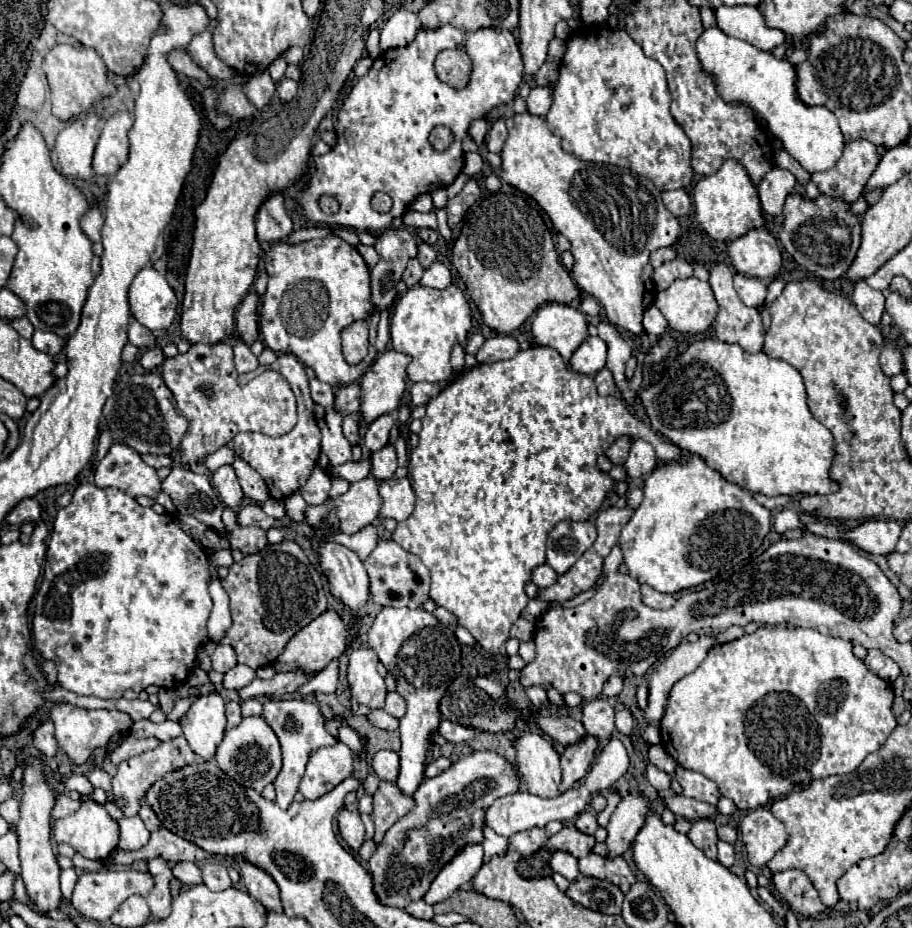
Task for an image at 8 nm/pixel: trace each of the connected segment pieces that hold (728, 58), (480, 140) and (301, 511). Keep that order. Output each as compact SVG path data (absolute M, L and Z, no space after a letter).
M707 28L699 40L697 40L697 56L701 60L703 70L707 70L711 76L715 76L715 84L719 88L719 94L727 100L727 102L741 102L747 104L751 110L755 110L757 114L761 114L767 124L769 124L769 132L773 136L777 136L783 142L783 148L809 172L825 172L835 168L835 164L839 162L839 158L843 156L843 148L845 148L845 138L839 130L837 118L833 112L829 112L823 106L805 106L797 100L797 92L795 92L795 68L783 58L777 60L771 52L763 52L751 44L747 44L745 40L739 38L731 38L727 34L723 34L719 28Z
M485 119L475 120L471 123L468 134L474 142L480 147L484 144L485 136L488 132L489 124Z
M295 492L295 494L291 494L291 496L285 500L285 510L287 510L287 516L289 516L293 522L301 524L301 522L305 520L307 502L303 500L303 496L301 496L299 492Z

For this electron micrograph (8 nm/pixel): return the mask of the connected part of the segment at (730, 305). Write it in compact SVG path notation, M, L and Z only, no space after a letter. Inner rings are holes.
M719 262L713 266L711 270L711 278L709 278L709 284L713 288L713 294L717 298L717 304L719 304L719 314L717 314L717 320L715 320L715 334L721 342L735 342L739 344L743 350L747 352L761 352L763 350L763 322L761 322L761 316L759 316L759 310L757 308L751 308L751 306L745 306L741 302L741 298L737 296L735 288L733 288L733 272L729 270L727 264Z

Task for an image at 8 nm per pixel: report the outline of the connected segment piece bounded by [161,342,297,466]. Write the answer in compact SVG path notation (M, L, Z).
M225 342L213 346L193 344L189 352L167 358L161 376L171 388L177 408L189 420L189 428L177 448L183 466L205 462L209 454L229 444L237 432L283 436L297 424L297 402L289 382L279 376L279 372L267 370L245 388L240 387L233 364L233 348Z

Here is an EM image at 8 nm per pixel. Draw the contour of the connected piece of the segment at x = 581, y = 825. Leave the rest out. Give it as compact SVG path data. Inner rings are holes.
M583 810L583 812L575 818L573 826L579 828L581 832L585 832L585 834L595 834L595 830L599 828L597 816L595 816L595 812L591 812L591 810Z

